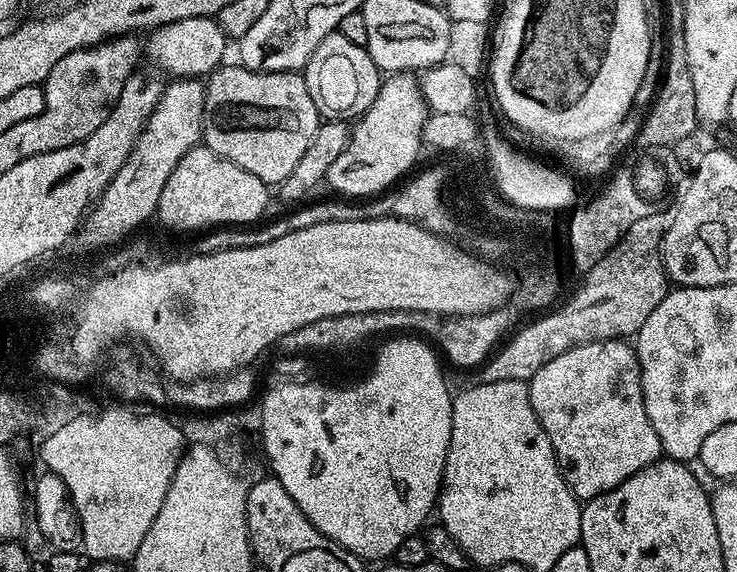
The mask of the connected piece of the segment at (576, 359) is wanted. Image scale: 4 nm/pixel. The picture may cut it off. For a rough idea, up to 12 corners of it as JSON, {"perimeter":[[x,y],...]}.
{"perimeter":[[627,339],[527,385],[577,500],[661,459]]}

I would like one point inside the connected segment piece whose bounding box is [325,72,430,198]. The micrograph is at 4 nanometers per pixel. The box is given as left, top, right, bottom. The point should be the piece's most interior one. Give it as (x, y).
(383, 146)

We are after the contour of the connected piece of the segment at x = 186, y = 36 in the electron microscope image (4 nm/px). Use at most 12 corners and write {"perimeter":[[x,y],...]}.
{"perimeter":[[219,19],[151,29],[146,56],[172,78],[207,78],[225,63]]}

